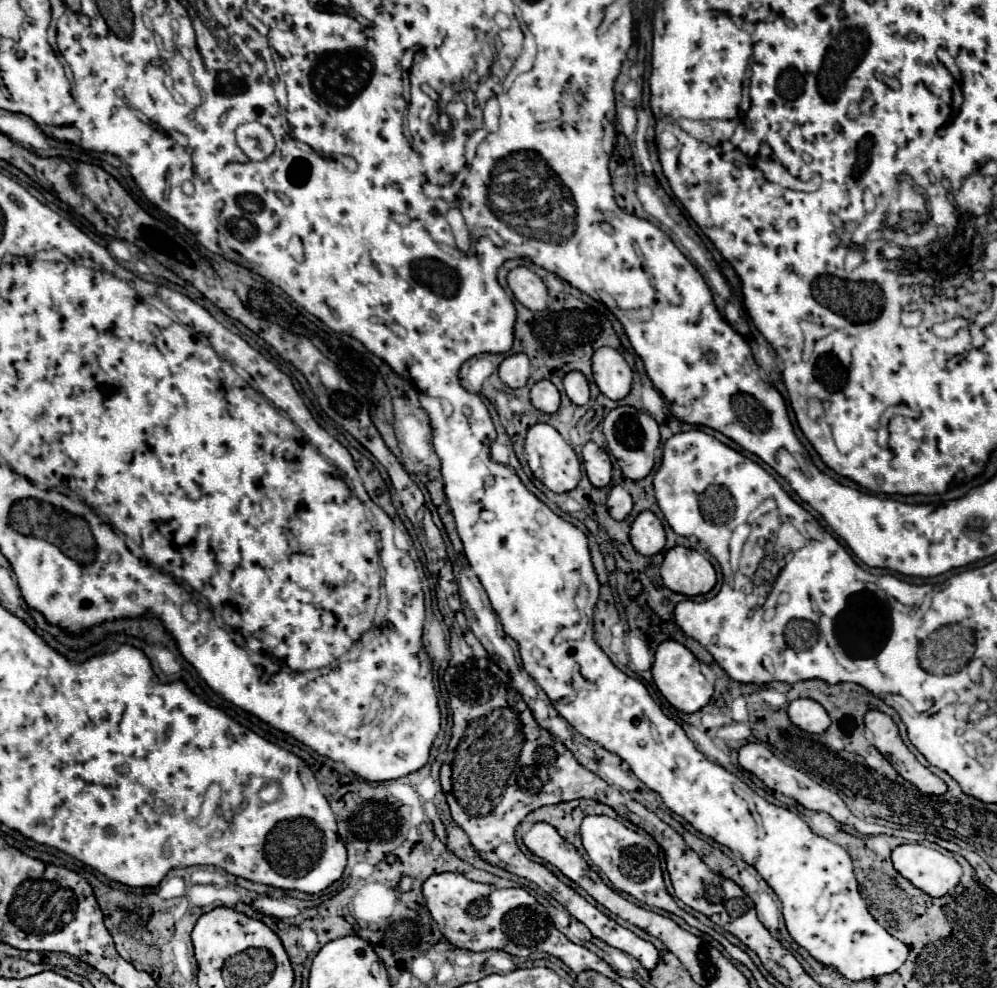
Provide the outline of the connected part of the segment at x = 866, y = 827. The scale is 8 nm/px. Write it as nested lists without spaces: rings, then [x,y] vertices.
[[[763,742],[750,743],[742,746],[742,748],[738,750],[738,762],[740,762],[740,766],[742,766],[744,770],[748,770],[748,772],[752,772],[754,776],[758,776],[768,788],[772,788],[772,790],[776,790],[776,792],[782,792],[782,794],[786,794],[786,796],[790,796],[790,798],[794,798],[798,804],[802,804],[802,806],[808,808],[808,810],[826,812],[826,814],[830,814],[836,822],[850,824],[850,826],[856,828],[860,834],[884,834],[884,830],[886,830],[886,826],[872,824],[872,822],[864,822],[864,820],[856,818],[856,816],[846,808],[846,804],[842,802],[842,798],[840,798],[836,792],[832,792],[832,790],[816,784],[814,780],[810,780],[804,772],[796,770],[792,763],[786,762],[784,759],[774,755],[769,746]]]

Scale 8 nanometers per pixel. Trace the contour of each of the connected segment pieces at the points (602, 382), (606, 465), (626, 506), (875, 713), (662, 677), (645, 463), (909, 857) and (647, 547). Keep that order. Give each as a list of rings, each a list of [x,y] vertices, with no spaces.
[[[598,350],[592,356],[592,372],[600,392],[610,400],[622,400],[628,396],[632,386],[632,368],[618,350]]]
[[[588,442],[582,450],[582,458],[584,458],[588,480],[596,488],[608,486],[610,480],[612,480],[612,462],[610,462],[608,452],[604,448],[600,448],[598,444]]]
[[[614,486],[610,490],[606,504],[614,520],[624,520],[632,512],[632,496],[622,486]]]
[[[868,710],[864,716],[864,722],[866,722],[866,728],[874,734],[874,746],[878,748],[878,752],[890,760],[890,764],[904,780],[912,782],[924,794],[946,792],[944,780],[934,776],[926,766],[922,766],[916,760],[916,756],[906,748],[906,744],[898,734],[898,726],[888,714],[880,710]]]
[[[666,640],[656,648],[652,676],[654,676],[654,682],[656,682],[658,690],[662,692],[662,696],[680,712],[696,712],[696,710],[704,708],[712,696],[712,686],[700,674],[698,658],[676,640]]]
[[[618,406],[604,418],[604,436],[612,456],[618,460],[622,472],[630,480],[642,480],[654,468],[654,452],[660,446],[660,432],[656,420],[632,406]]]
[[[922,844],[898,846],[892,852],[892,862],[906,880],[934,898],[952,892],[962,878],[962,868],[952,856]]]
[[[648,510],[638,514],[630,528],[630,540],[642,556],[658,554],[666,544],[666,534],[660,518]]]

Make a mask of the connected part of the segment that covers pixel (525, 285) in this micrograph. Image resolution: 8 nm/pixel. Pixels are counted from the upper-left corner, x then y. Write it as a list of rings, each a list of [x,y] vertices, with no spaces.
[[[518,266],[508,274],[508,286],[516,300],[532,312],[540,312],[548,304],[548,290],[538,274],[526,266]]]

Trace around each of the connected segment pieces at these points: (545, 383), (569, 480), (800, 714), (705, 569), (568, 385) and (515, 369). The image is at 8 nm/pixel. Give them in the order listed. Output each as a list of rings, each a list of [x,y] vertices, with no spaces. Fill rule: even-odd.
[[[540,380],[532,386],[532,404],[540,410],[540,412],[556,412],[560,406],[560,392],[558,388],[550,382],[550,380]]]
[[[534,424],[528,430],[526,436],[526,446],[524,446],[526,454],[528,454],[528,466],[532,470],[532,474],[552,492],[570,492],[578,486],[580,482],[580,462],[574,454],[574,450],[568,446],[568,442],[560,436],[560,432],[550,426],[550,424]]]
[[[812,698],[792,700],[788,706],[788,716],[798,728],[802,728],[810,734],[822,734],[832,724],[824,706]]]
[[[674,546],[666,552],[660,572],[664,584],[684,596],[706,594],[716,584],[714,566],[700,552],[684,546]]]
[[[568,372],[564,378],[564,390],[568,398],[578,406],[584,406],[590,400],[590,388],[582,372]]]
[[[514,354],[500,364],[500,380],[510,388],[526,386],[530,376],[530,360],[526,354]]]

